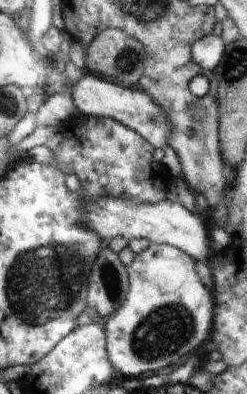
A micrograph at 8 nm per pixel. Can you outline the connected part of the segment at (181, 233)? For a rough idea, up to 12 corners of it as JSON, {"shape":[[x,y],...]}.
{"shape":[[179,201],[84,203],[88,229],[214,255],[203,218]]}

